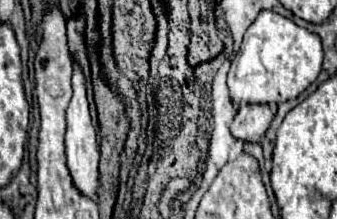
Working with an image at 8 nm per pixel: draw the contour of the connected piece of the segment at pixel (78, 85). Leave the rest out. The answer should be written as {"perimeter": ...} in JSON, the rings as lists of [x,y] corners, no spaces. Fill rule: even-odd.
{"perimeter":[[[73,61],[73,77],[71,77],[73,97],[67,107],[67,131],[65,131],[65,151],[67,151],[67,167],[71,171],[71,177],[75,185],[93,201],[97,199],[97,187],[99,187],[99,149],[97,149],[97,133],[91,125],[89,115],[89,103],[85,95],[85,77],[81,73],[81,67]]]}

